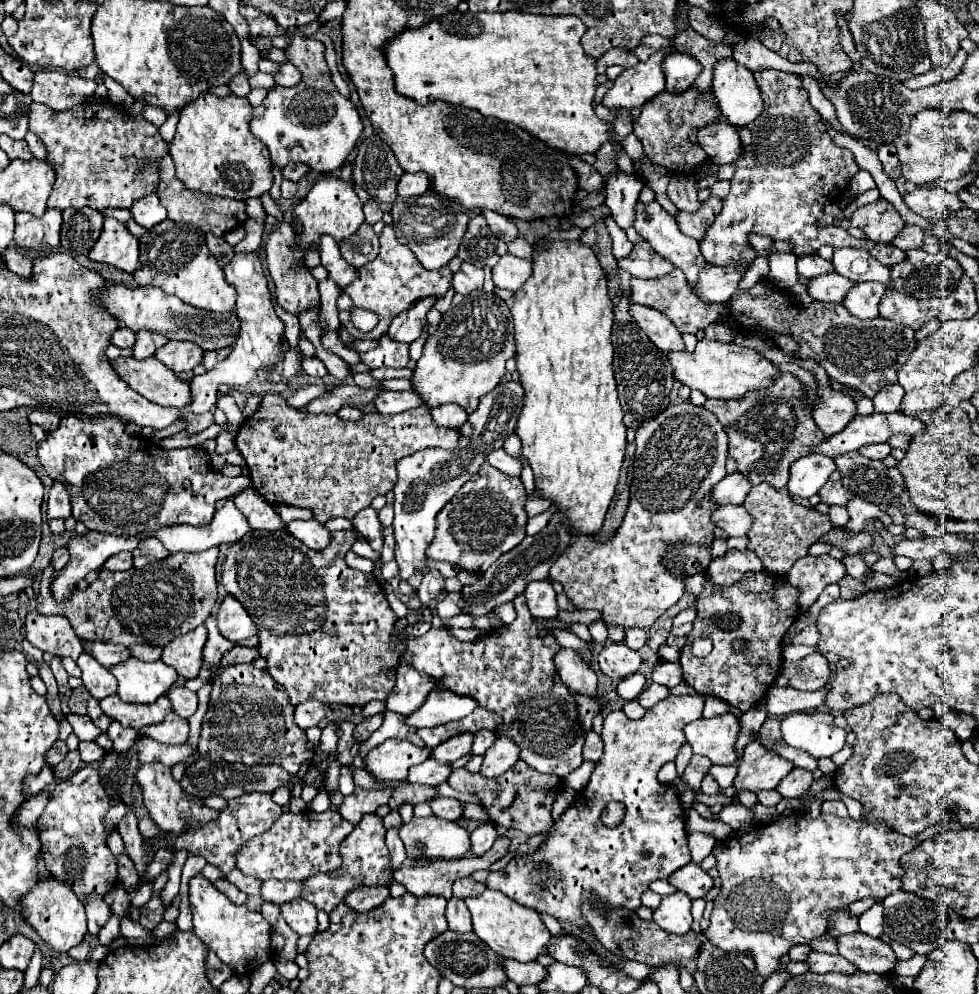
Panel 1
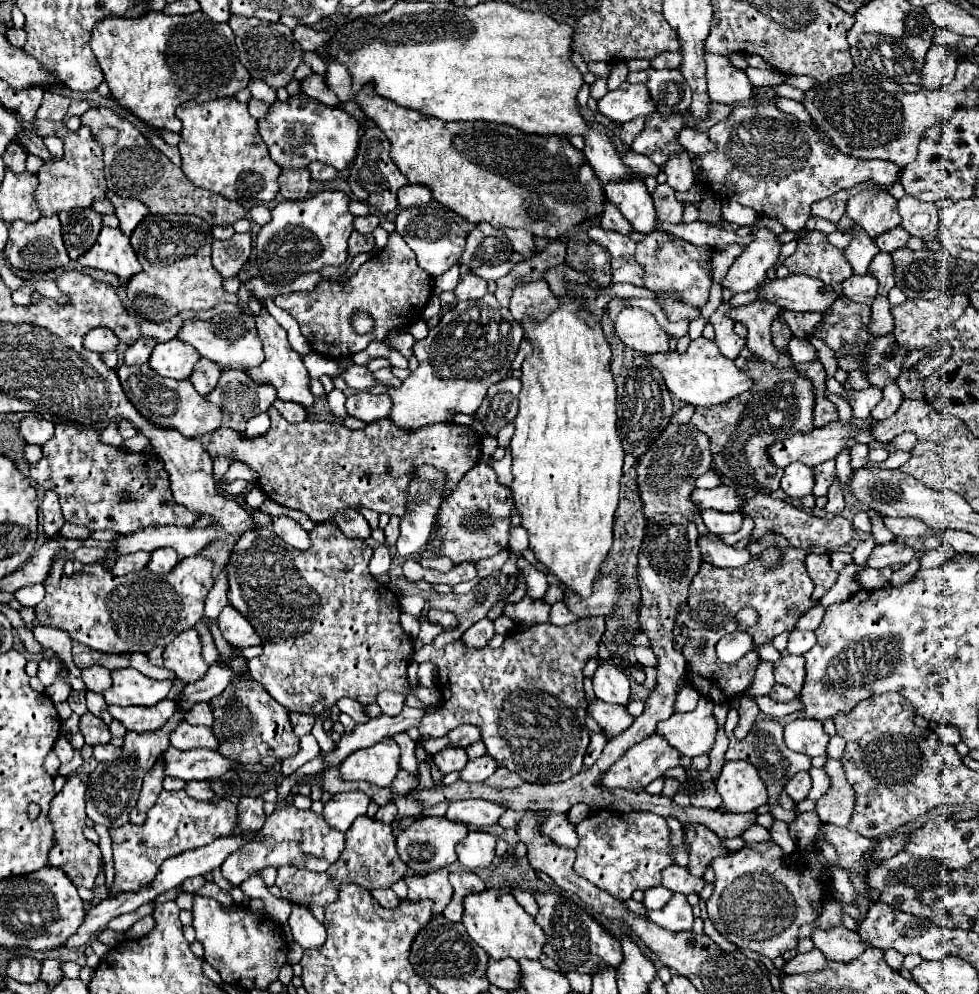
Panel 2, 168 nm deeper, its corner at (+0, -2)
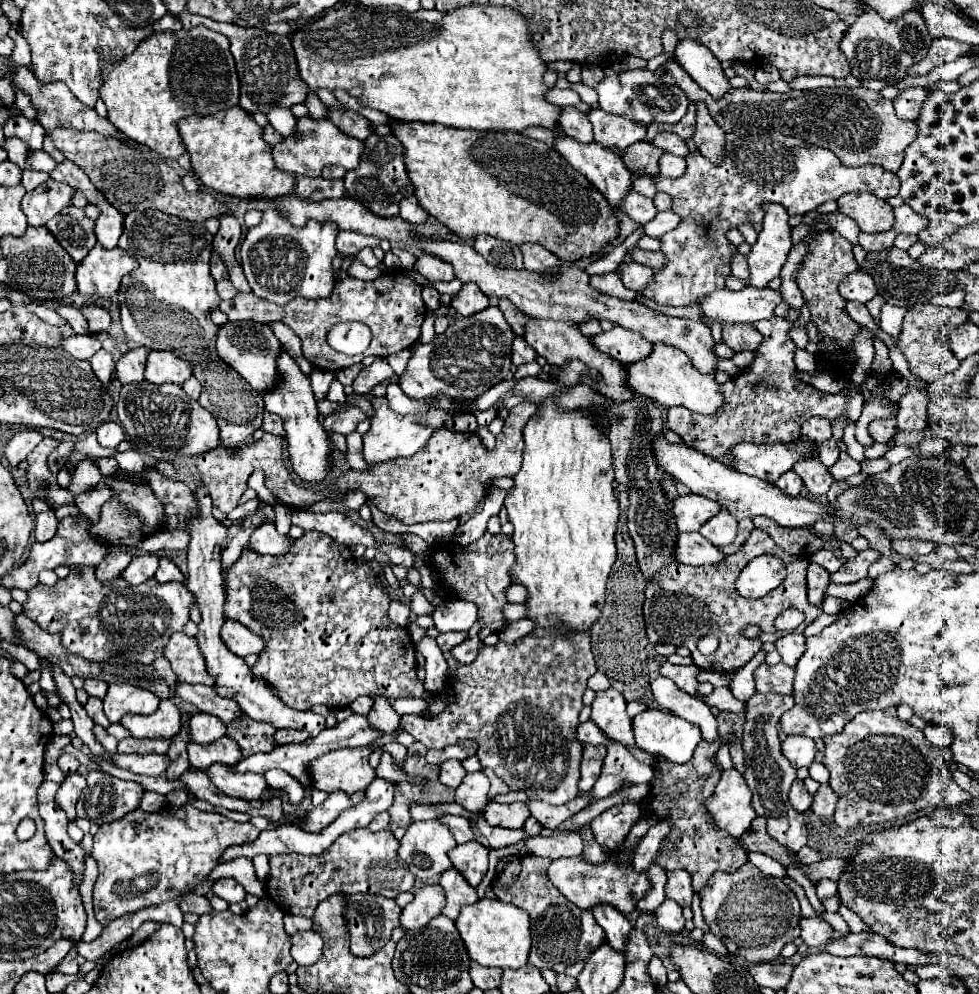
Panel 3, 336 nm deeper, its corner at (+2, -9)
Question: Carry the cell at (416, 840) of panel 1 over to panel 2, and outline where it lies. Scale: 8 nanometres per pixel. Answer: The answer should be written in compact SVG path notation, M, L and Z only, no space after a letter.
M421 816L409 828L399 832L399 836L397 836L397 852L399 852L399 858L415 874L435 872L439 868L451 866L457 860L455 846L467 836L467 832L469 832L469 828L465 824L451 822L445 816L443 818L425 818L425 816Z

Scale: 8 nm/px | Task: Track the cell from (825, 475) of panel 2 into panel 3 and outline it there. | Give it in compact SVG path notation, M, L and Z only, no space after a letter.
M807 457L797 461L797 465L793 465L793 471L801 475L811 495L825 495L833 483L831 473L819 461L819 457Z

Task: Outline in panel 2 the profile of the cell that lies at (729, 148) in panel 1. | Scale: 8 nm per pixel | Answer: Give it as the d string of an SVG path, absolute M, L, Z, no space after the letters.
M683 128L679 132L679 142L681 146L693 156L693 154L707 154L707 152L715 152L715 142L705 134L705 132L695 132L689 128Z

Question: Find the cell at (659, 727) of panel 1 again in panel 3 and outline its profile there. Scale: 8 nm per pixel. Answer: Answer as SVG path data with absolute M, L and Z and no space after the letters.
M617 853L611 855L605 865L589 865L583 857L557 859L549 867L549 879L563 897L583 909L589 909L597 903L611 903L617 909L623 909L623 913L631 913L637 909L637 901L649 891L649 879L647 873L635 873L631 865L621 867L615 863L615 859Z

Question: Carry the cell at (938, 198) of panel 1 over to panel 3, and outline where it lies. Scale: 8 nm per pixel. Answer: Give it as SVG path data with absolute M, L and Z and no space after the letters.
M901 205L901 207L893 209L893 215L895 215L893 229L897 233L917 235L921 229L925 229L925 217L913 213L913 209L909 209L909 205Z

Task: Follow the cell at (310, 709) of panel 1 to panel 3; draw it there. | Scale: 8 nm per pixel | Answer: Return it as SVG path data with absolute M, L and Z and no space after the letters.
M281 729L281 731L277 731L277 733L273 735L273 741L275 741L277 745L281 745L281 743L301 743L301 741L305 741L307 737L309 737L309 733L305 733L305 731Z

